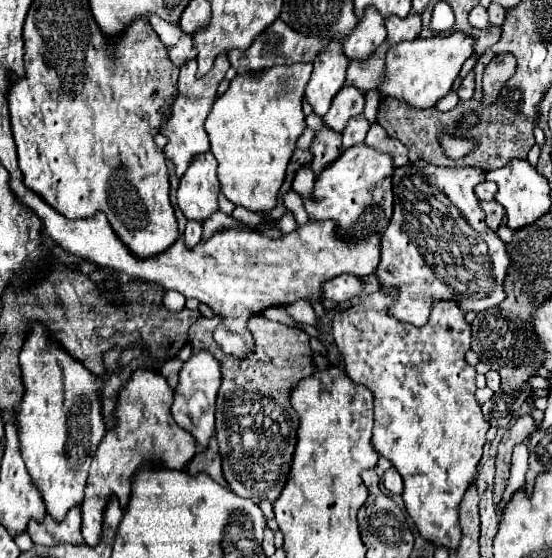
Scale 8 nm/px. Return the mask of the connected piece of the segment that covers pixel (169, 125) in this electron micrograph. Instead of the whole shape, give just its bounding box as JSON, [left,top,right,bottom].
[161,53,231,177]

